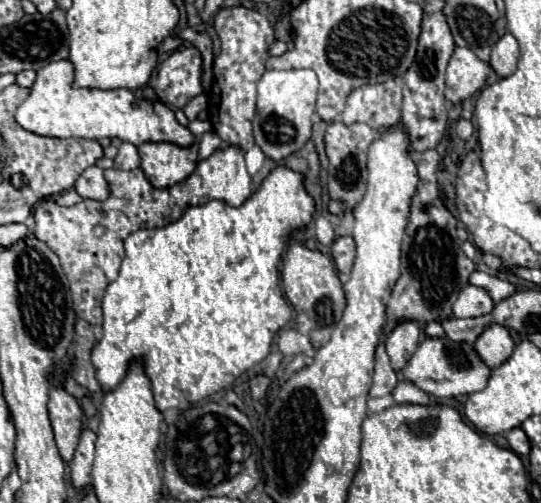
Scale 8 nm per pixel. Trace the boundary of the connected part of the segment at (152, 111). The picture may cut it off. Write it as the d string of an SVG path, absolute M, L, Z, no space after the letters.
M64 59L48 63L38 71L38 77L30 89L28 99L18 107L16 121L36 133L48 137L84 137L84 139L120 139L120 141L142 145L148 141L168 141L182 147L196 143L198 139L182 127L174 111L160 101L136 99L130 89L80 89L74 87L74 65Z

